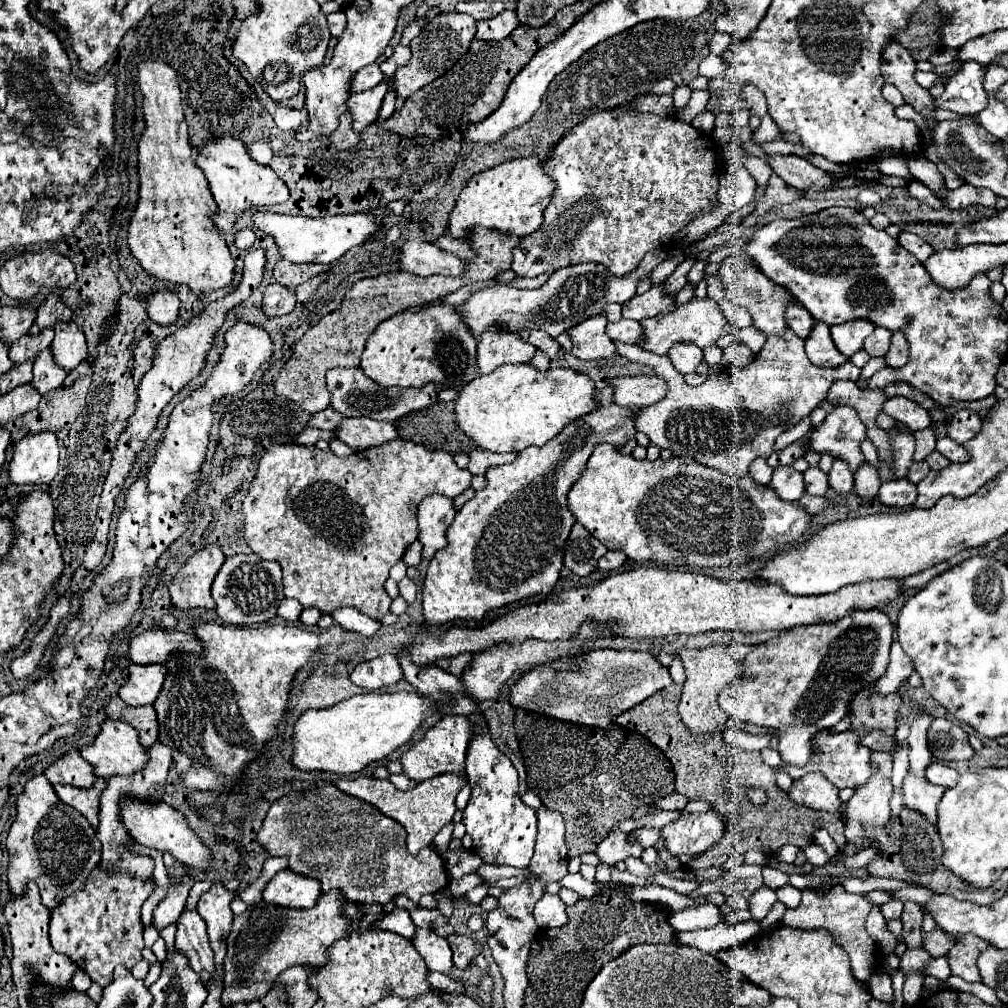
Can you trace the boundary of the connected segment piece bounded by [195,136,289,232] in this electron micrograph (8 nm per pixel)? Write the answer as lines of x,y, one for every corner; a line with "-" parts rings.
221,136
215,142
207,142
197,152
197,166
205,172
209,180
209,188
213,192
213,198
217,202
217,212
211,216
215,226
219,230
231,230
237,216
253,206
269,206
269,204
281,204
289,198
289,190
285,182
269,168
257,164
245,150
245,144
231,138

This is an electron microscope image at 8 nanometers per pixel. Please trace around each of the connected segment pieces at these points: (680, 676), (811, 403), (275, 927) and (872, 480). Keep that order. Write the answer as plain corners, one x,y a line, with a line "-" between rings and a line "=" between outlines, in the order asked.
677,656
673,658
673,664
669,666
669,674
671,674
671,680
675,684
683,684
685,682
685,670
683,670
683,664
681,664
681,660
=
791,328
783,336
769,336
749,366
709,376
701,386
689,386
667,356
639,350
635,344
617,342
615,346
619,356
649,364
667,382
667,396
663,400
635,412
635,430
643,432
659,448
669,448
675,456
685,456
735,476
747,476
749,464
755,458
769,458
773,454
771,426
779,432
793,428
825,400
833,382
857,382
861,374
861,368
851,362
837,368
813,366
805,354
803,340
=
333,890
329,894
323,894
309,910
289,910
261,902
235,916
231,934
227,936
227,954
223,960
223,1004
231,1006
235,1002
263,998
271,990
271,982
275,980
275,976
289,966
323,966
323,962
327,962
327,948
335,940
339,940
343,934
349,934
353,926
367,928
381,918
381,906
361,904
365,918
361,922
351,922
341,914
343,904
345,898
337,890
=
869,464
861,466
857,472
855,472
855,494
859,494
861,498
877,498
877,492
879,492
879,486
881,486
881,480
879,480
879,474
875,468
871,468

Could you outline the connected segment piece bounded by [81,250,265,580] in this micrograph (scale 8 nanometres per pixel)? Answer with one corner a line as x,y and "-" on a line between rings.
251,250
247,256
245,256
245,266
243,266
243,278
239,282
239,286
229,292
227,296
211,302
199,316
191,318
185,326
177,328
173,334
169,334
167,338
163,338
159,344
157,344
157,350
153,354
153,366
145,372
145,376
141,378
139,386
137,386
137,402
135,402
135,412
129,416
127,420
127,426
123,430
123,434
119,436
117,440
117,446
115,446
115,452
113,452
113,460
111,460
111,470
107,474
107,480
105,480
105,486
103,486
103,492
101,492
101,500
99,500
99,510
97,510
97,518
95,518
95,536
93,540
89,542
85,554
83,554
83,562
81,562
81,580
89,574
89,570
93,570
105,550
107,550
107,532
109,532
109,520
111,520
111,512
115,508
115,500
117,500
117,494
129,474
129,470
133,468
133,462
135,462
135,456
141,452
143,448
143,440
153,432
155,428
155,422
157,422
157,416
159,412
163,410
163,406
195,376
199,374
201,366
205,364
205,354
207,350
211,348
213,344
213,336
217,334
217,330
221,328
223,320
225,320
225,314
235,308
239,302
243,302
245,298
249,298
249,294
259,286
261,278
263,278
263,266
265,266
265,252
263,250

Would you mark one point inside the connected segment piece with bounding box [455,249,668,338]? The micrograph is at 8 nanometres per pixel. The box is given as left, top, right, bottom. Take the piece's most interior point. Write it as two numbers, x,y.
573,294

